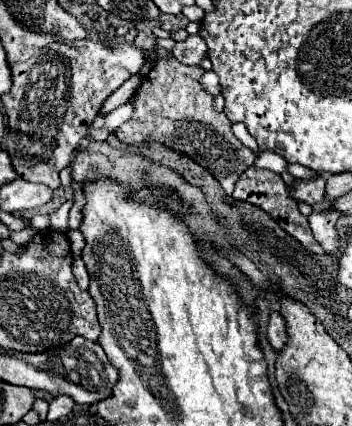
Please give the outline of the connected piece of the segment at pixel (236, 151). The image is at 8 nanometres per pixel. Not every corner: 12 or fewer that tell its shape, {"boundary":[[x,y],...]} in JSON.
{"boundary":[[158,59],[116,135],[190,155],[228,195],[258,155],[200,85]]}

